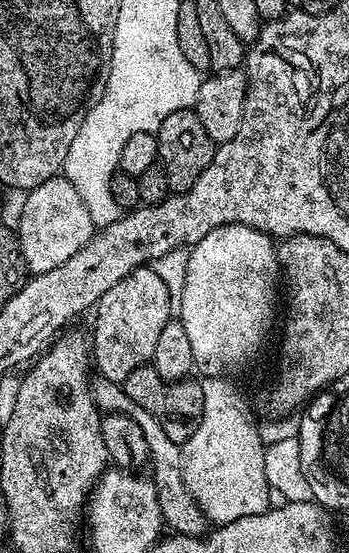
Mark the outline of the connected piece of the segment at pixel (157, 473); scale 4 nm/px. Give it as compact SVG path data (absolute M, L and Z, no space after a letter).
M99 376L93 382L92 392L94 401L103 414L123 413L128 415L140 425L140 431L144 431L144 439L148 439L148 447L150 448L152 470L154 469L152 480L156 487L156 499L160 503L165 528L189 537L203 536L208 529L208 520L185 485L184 475L182 474L184 467L184 460L181 458L182 446L172 443L172 439L168 439L164 427L160 427L160 423L156 423L156 419L152 419L152 415L148 415L148 411L144 411L144 407L140 407L136 403L132 403L132 399L128 399L128 395L122 390L119 382L109 381Z

